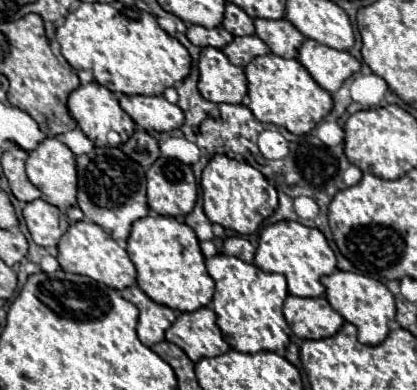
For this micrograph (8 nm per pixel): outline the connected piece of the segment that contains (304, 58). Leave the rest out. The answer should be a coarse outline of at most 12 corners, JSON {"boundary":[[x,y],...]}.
{"boundary":[[305,40],[297,60],[327,92],[359,72],[349,52]]}

